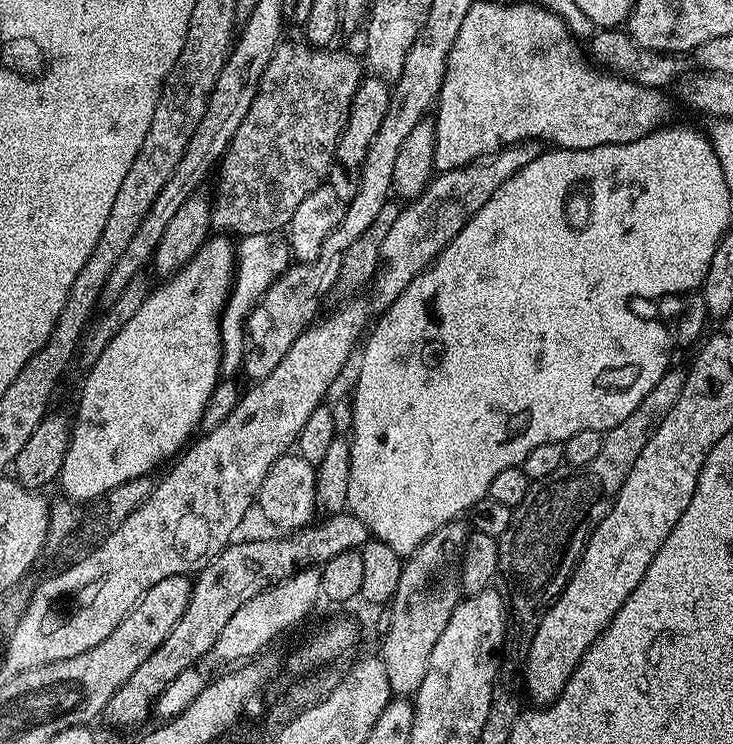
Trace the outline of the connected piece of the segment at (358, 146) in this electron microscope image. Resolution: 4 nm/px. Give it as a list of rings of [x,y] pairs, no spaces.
[[[368,74],[360,81],[358,90],[348,108],[347,117],[340,129],[340,141],[336,143],[336,155],[328,167],[327,187],[338,194],[342,201],[349,201],[358,194],[358,186],[362,178],[362,166],[366,160],[366,150],[370,150],[370,142],[374,134],[378,134],[378,126],[382,126],[382,118],[386,118],[386,106],[390,106],[390,84],[377,76]]]

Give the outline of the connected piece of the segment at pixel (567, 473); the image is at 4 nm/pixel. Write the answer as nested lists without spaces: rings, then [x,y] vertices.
[[[676,366],[669,367],[668,373],[660,379],[658,386],[654,386],[654,390],[650,390],[650,394],[646,394],[646,398],[642,398],[642,402],[638,402],[638,406],[634,406],[634,411],[626,418],[622,418],[622,422],[618,422],[618,426],[614,426],[604,433],[602,450],[598,450],[598,455],[592,461],[586,462],[586,466],[577,468],[567,466],[559,468],[554,470],[554,474],[535,481],[529,487],[526,498],[522,498],[520,505],[513,511],[512,521],[506,534],[498,537],[498,566],[494,581],[496,591],[504,600],[506,620],[510,625],[506,632],[502,652],[503,671],[505,668],[508,672],[523,673],[524,664],[528,661],[530,642],[538,630],[540,620],[547,612],[549,604],[567,586],[568,579],[580,561],[589,536],[614,506],[614,502],[618,498],[618,490],[622,490],[622,482],[626,482],[630,470],[634,470],[634,462],[638,462],[638,454],[642,454],[642,446],[646,446],[646,442],[656,428],[662,426],[662,422],[666,422],[666,414],[670,414],[670,410],[674,410],[674,402],[678,402],[684,389],[684,378],[683,371],[679,372]]]

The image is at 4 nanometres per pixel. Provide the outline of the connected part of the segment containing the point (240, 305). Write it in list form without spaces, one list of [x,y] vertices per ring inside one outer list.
[[[267,232],[243,237],[236,254],[236,275],[228,303],[220,313],[220,370],[223,375],[236,376],[244,363],[246,325],[249,314],[259,300],[264,299],[268,287],[290,266],[290,249],[283,235]]]

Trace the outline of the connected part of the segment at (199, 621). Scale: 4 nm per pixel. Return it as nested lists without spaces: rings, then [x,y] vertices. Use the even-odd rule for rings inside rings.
[[[343,510],[329,515],[328,520],[315,526],[305,527],[291,533],[289,540],[244,540],[233,542],[223,548],[207,566],[195,573],[190,602],[176,624],[166,634],[166,638],[152,651],[118,686],[118,690],[108,699],[108,705],[103,715],[108,716],[112,724],[121,724],[124,728],[132,728],[140,724],[154,712],[156,699],[182,674],[182,670],[193,667],[211,653],[214,642],[218,642],[218,634],[222,634],[222,626],[230,622],[230,617],[238,611],[238,606],[250,602],[254,594],[263,592],[271,584],[279,580],[286,580],[294,572],[309,566],[323,566],[327,560],[334,558],[334,554],[342,554],[346,550],[359,550],[370,539],[368,527],[353,516],[351,512]]]

